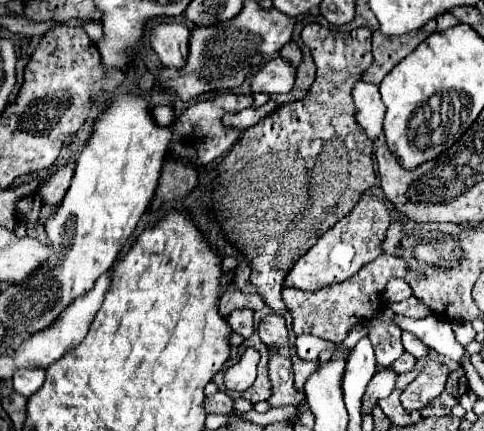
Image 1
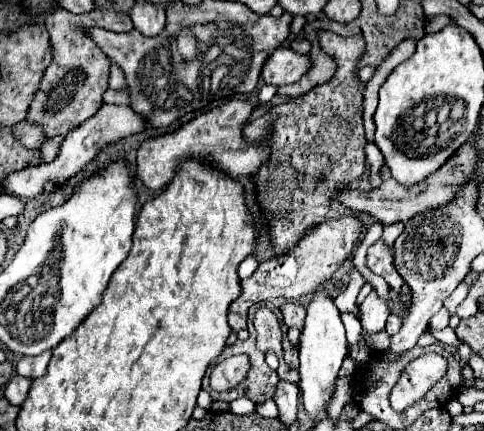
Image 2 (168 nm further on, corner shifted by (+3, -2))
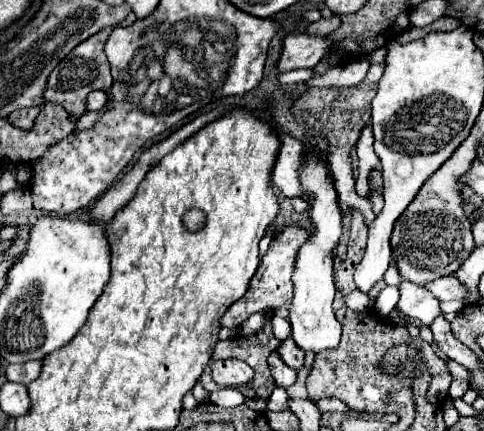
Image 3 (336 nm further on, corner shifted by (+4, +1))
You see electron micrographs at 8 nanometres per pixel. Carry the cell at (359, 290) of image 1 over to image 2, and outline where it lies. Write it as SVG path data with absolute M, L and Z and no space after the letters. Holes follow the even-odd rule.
M287 302L287 304L281 306L281 314L283 314L283 322L285 322L287 326L303 328L305 306L301 306L301 304L293 304L293 302Z

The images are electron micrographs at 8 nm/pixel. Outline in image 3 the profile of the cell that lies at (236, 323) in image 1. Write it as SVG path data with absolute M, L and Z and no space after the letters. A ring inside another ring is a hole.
M286 227L272 243L270 243L270 249L268 253L262 257L252 281L250 281L250 287L248 287L248 293L236 301L228 313L222 317L222 327L230 327L230 329L236 329L240 327L252 313L256 311L262 311L262 309L278 309L280 305L284 303L290 303L292 297L294 297L294 287L292 287L292 271L294 271L294 265L296 265L296 257L298 257L298 251L300 247L310 239L310 233L302 227Z

